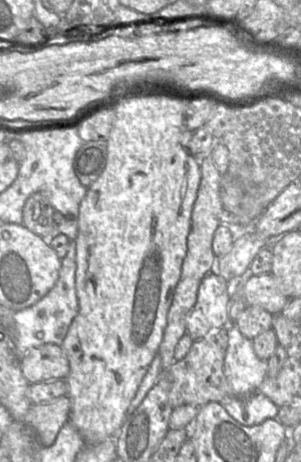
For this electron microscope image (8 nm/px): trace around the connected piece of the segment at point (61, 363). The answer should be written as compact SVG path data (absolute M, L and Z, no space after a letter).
M44 344L21 357L21 370L30 384L60 380L68 376L69 361L61 345Z

